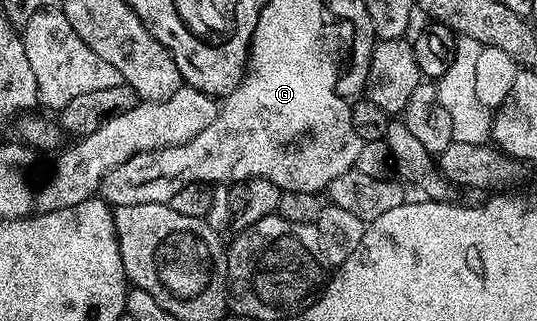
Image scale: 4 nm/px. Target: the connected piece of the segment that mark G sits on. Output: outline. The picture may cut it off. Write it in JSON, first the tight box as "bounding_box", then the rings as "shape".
{"bounding_box":[100,18,362,208],"shape":[[[265,18],[265,22],[261,22],[260,30],[257,31],[257,54],[261,54],[261,58],[257,58],[257,66],[253,66],[253,74],[248,74],[249,80],[245,82],[242,89],[237,89],[238,94],[234,94],[232,101],[223,102],[217,111],[216,120],[207,128],[203,128],[203,132],[199,132],[199,136],[191,136],[191,140],[187,140],[185,144],[159,148],[151,152],[139,152],[135,156],[131,156],[131,160],[119,164],[119,168],[111,168],[111,172],[107,172],[101,185],[100,197],[113,208],[127,204],[168,203],[171,196],[175,196],[175,192],[179,192],[179,188],[187,188],[187,184],[195,184],[196,182],[202,184],[244,184],[251,178],[271,180],[283,192],[290,190],[291,192],[311,192],[320,195],[336,177],[354,169],[361,151],[362,141],[355,132],[355,124],[351,124],[353,107],[339,93],[338,74],[335,66],[329,66],[329,58],[325,58],[325,54],[321,54],[321,66],[317,66],[317,70],[313,70],[313,66],[269,66],[269,62],[265,62],[265,54],[269,54],[269,58],[277,58],[277,38],[281,38],[281,42],[285,42],[285,30],[281,30],[281,26],[277,26],[277,34],[273,34],[273,26],[269,26],[269,18]]]}

